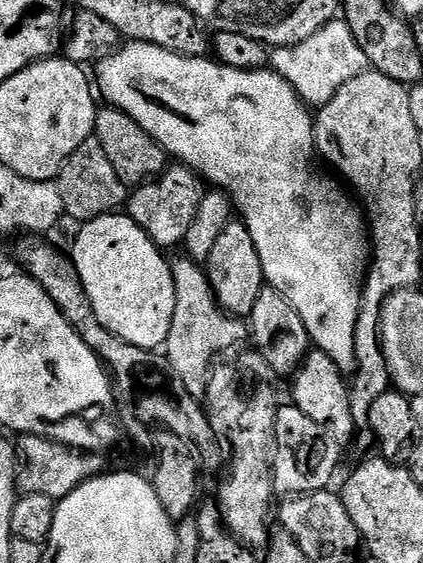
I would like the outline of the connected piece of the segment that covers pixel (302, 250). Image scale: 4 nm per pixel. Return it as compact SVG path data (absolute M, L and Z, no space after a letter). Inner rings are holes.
M132 41L126 42L124 45L117 48L112 55L106 55L104 59L100 60L96 64L95 70L97 70L97 79L95 75L95 87L99 92L100 98L104 100L108 106L118 107L123 113L127 113L127 117L132 117L135 121L139 121L139 125L143 125L143 129L147 129L147 133L151 133L151 137L155 137L155 141L160 145L161 148L165 150L166 156L175 158L174 160L180 161L184 166L190 167L193 171L196 171L198 175L201 176L202 180L206 184L212 185L214 188L226 191L229 198L232 199L236 214L239 216L240 222L247 225L247 229L251 233L251 241L255 241L255 249L259 249L259 261L263 265L263 273L265 274L265 282L268 286L274 287L276 291L281 291L283 297L287 297L287 301L291 301L291 305L295 305L295 309L299 313L299 317L303 317L303 325L307 325L307 333L309 335L309 340L312 346L323 353L327 353L331 357L331 361L335 362L337 368L342 371L342 374L349 375L356 370L357 358L355 357L355 325L357 324L357 318L359 317L359 309L361 308L361 292L365 286L365 277L369 274L369 265L371 262L371 236L369 234L369 229L367 226L367 220L365 218L365 212L360 206L351 198L350 192L346 190L344 186L336 178L324 179L319 172L313 171L313 159L315 160L315 152L317 150L317 138L313 135L313 124L315 122L314 116L311 114L310 108L307 106L303 100L295 93L293 88L288 81L284 79L282 75L278 75L276 71L272 69L262 69L260 71L240 71L234 67L226 67L209 57L198 57L195 55L180 55L174 51L168 51L163 49L159 45L151 45L150 43L135 43Z

